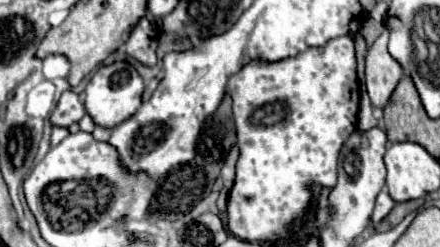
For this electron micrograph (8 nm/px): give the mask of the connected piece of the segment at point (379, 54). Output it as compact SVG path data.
M385 27L365 57L365 83L375 107L383 107L389 101L393 89L403 77L403 67L387 51L387 39L389 29Z

